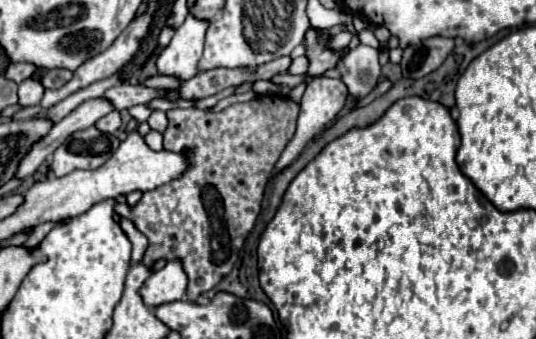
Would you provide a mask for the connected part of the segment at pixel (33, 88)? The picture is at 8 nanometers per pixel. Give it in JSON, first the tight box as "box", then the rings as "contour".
{"box":[19,79,45,107],"contour":[[[25,79],[21,81],[19,85],[19,105],[21,107],[31,107],[31,105],[39,105],[41,103],[41,97],[45,93],[45,87],[39,79]]]}

